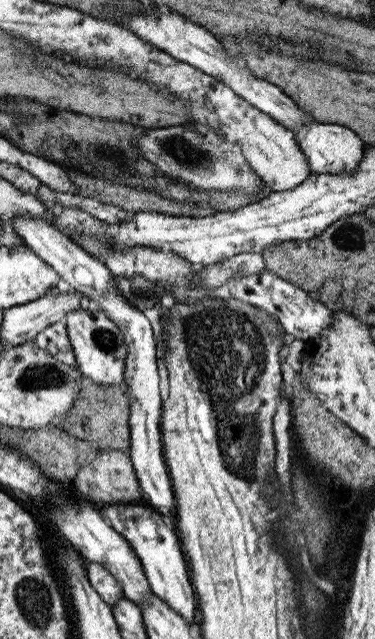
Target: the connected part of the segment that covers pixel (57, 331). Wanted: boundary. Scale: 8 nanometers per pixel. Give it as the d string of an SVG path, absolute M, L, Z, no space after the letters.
M63 321L46 326L32 341L39 347L51 353L65 364L76 366L76 360L69 343L69 335Z

